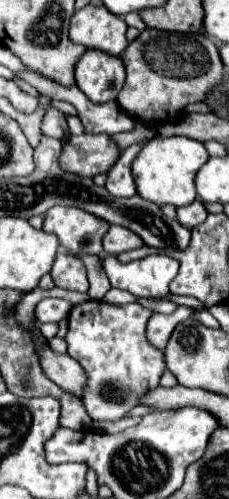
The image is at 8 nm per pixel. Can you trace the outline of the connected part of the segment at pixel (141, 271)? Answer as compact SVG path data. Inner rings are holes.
M154 254L122 264L116 256L106 256L104 270L114 288L128 290L138 298L164 298L170 280L178 274L178 260L166 254Z

